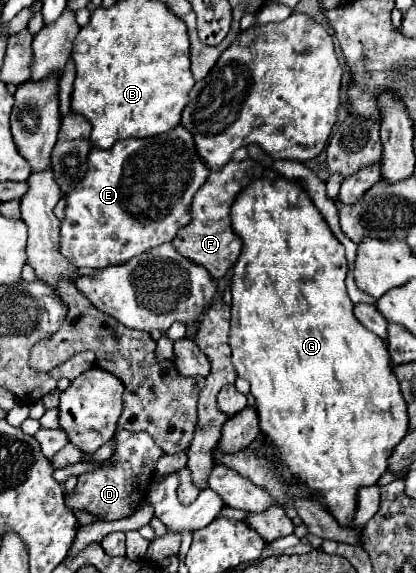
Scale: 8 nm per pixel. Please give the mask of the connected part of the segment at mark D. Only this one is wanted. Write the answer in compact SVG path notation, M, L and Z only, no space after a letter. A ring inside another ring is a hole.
M120 430L116 438L116 452L108 460L108 464L100 470L78 476L76 494L66 496L68 506L76 510L88 510L96 516L102 516L102 520L118 520L130 516L132 502L144 500L144 494L148 492L144 488L148 488L148 480L154 476L154 464L164 452L152 442L152 436L148 432L128 434L126 430ZM110 462L114 462L114 468L110 468Z

